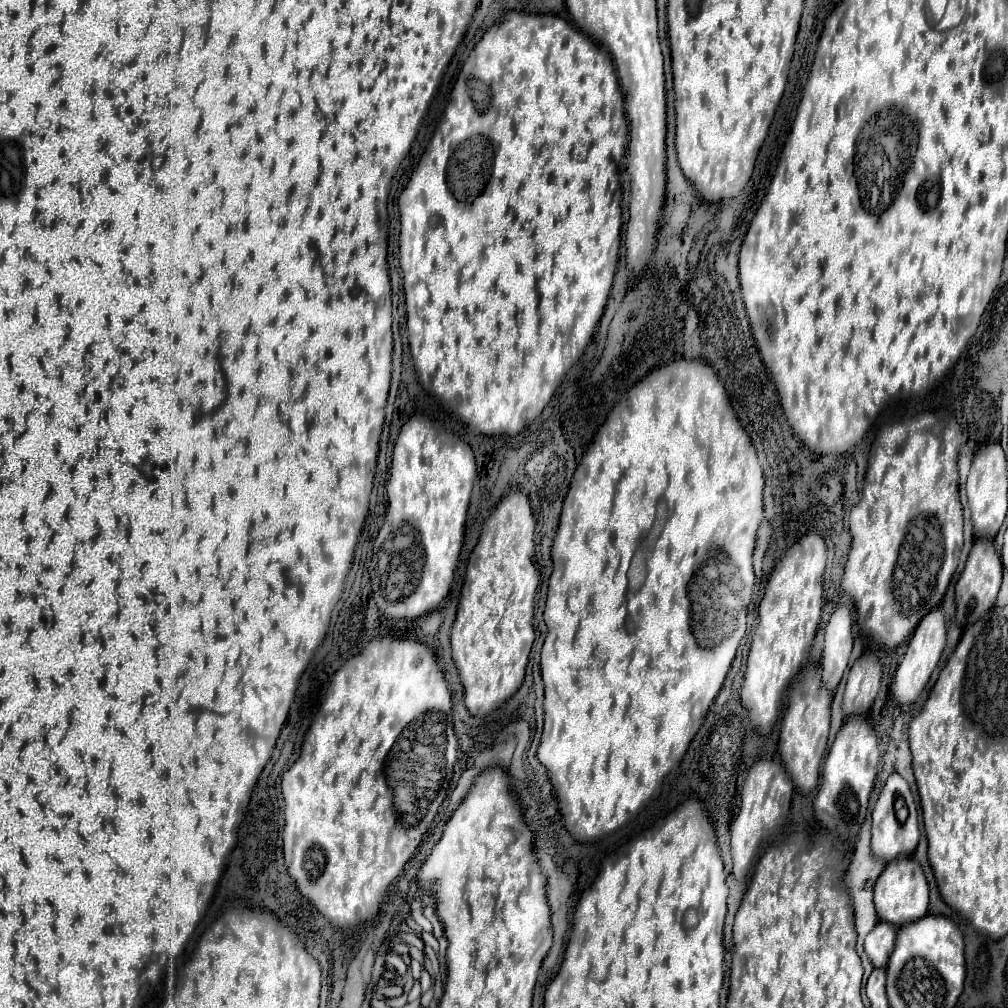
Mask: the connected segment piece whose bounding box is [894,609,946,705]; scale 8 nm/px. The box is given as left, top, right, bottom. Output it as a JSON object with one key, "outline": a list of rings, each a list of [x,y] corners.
{"outline":[[[932,609],[930,613],[926,613],[920,621],[920,625],[916,627],[908,649],[904,653],[902,663],[896,669],[896,677],[894,677],[894,699],[898,705],[904,703],[914,703],[918,699],[918,695],[922,693],[924,685],[928,683],[934,667],[940,661],[940,655],[944,651],[944,643],[946,643],[946,615],[942,609]]]}

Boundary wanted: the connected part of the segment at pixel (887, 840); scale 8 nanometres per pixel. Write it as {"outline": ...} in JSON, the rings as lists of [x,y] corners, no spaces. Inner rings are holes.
{"outline":[[[892,773],[886,785],[882,787],[872,811],[872,853],[874,857],[882,857],[886,861],[892,861],[900,855],[908,857],[914,853],[918,839],[920,839],[920,829],[918,829],[918,811],[914,797],[910,793],[908,783],[898,773]]]}

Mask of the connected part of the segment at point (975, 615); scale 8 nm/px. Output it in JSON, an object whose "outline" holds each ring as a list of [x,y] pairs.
{"outline":[[[976,539],[968,555],[966,567],[956,583],[956,621],[962,625],[968,625],[980,619],[994,605],[1000,583],[1002,583],[1002,559],[994,547],[994,541]]]}

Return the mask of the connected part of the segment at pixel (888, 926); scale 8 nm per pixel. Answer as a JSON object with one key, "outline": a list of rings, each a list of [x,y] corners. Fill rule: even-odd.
{"outline":[[[880,921],[866,937],[864,949],[872,961],[874,967],[886,967],[896,939],[896,927],[892,923]]]}

